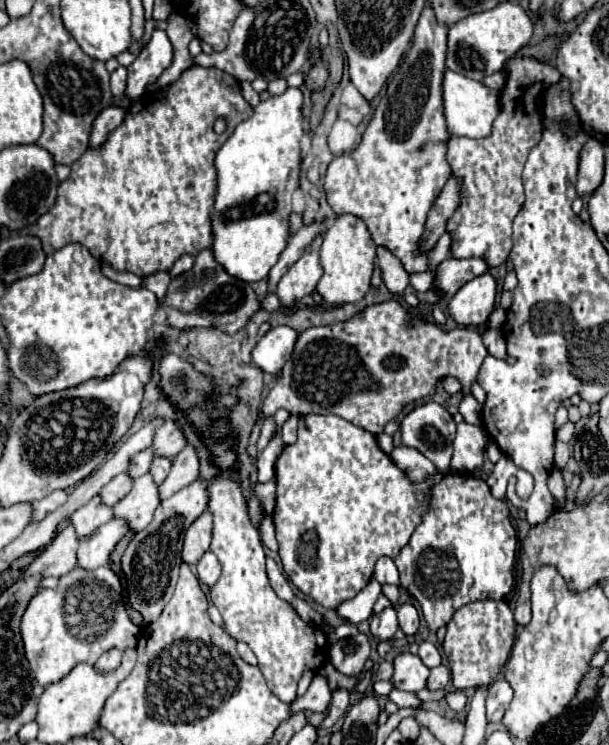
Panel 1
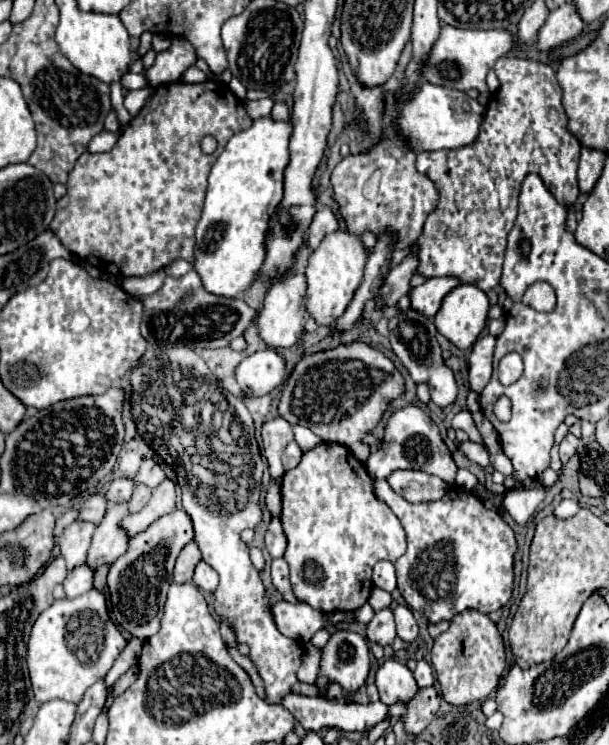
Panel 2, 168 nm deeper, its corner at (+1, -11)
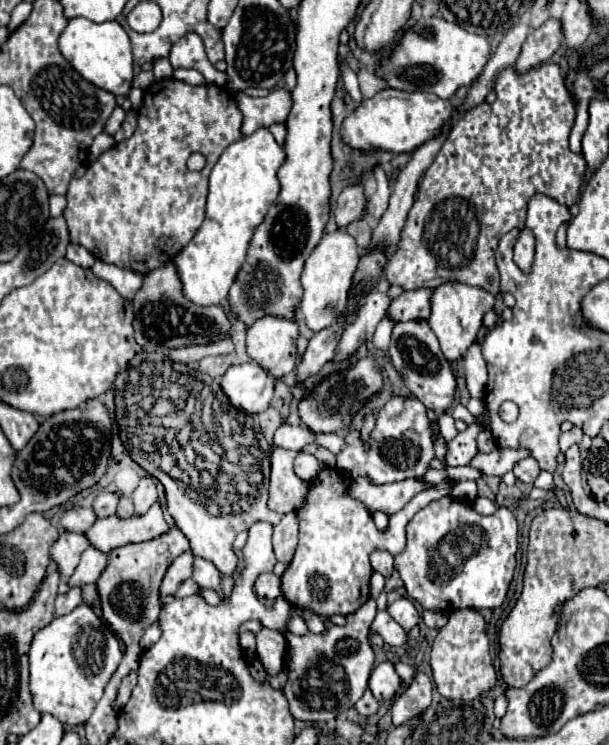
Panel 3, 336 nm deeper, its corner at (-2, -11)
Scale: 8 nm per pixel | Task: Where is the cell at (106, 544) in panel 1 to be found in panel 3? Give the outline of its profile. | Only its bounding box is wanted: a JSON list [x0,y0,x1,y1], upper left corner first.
[53,587,81,615]

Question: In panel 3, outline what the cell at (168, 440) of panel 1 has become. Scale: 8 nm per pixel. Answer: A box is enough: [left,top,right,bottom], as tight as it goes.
[133,475,157,515]

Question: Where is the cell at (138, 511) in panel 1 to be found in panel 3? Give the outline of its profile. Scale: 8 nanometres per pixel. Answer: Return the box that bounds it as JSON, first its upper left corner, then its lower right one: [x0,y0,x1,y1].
[67,547,107,587]

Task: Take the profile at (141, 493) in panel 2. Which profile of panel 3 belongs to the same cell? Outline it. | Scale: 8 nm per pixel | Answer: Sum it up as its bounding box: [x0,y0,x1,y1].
[115,497,133,519]

